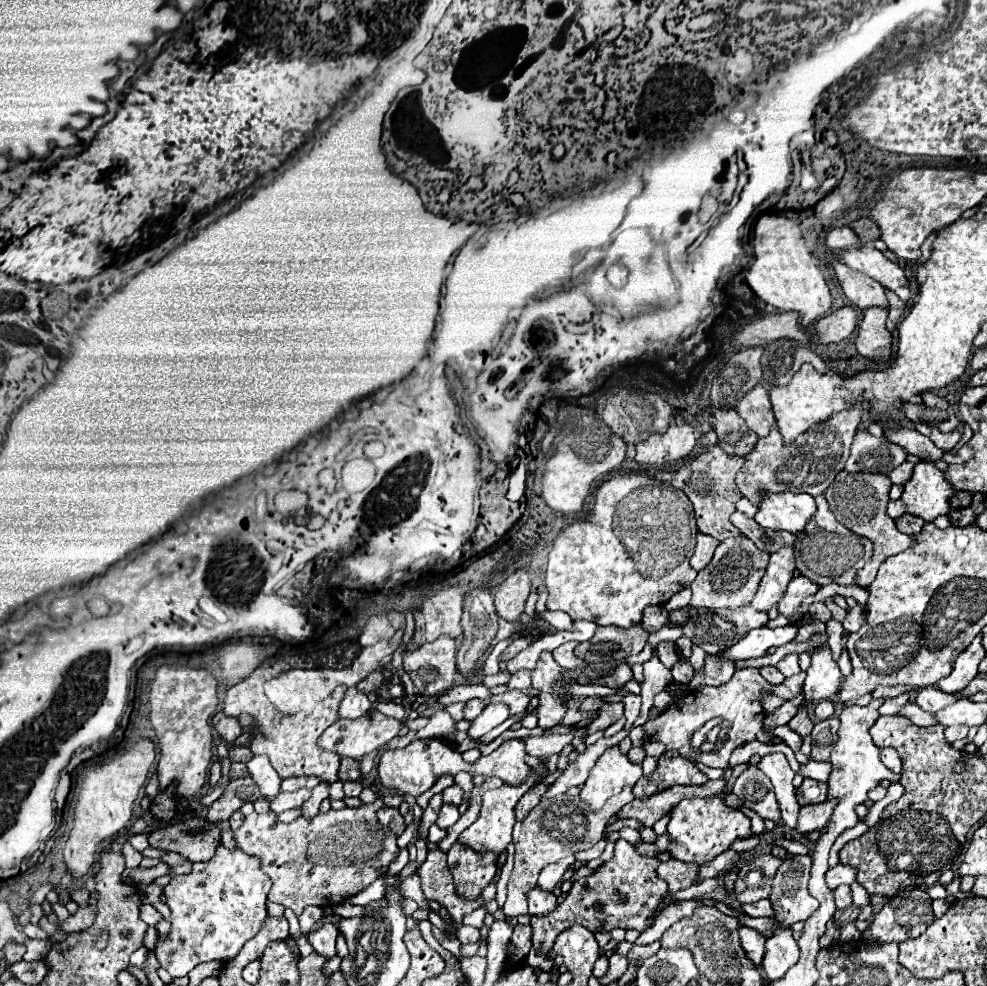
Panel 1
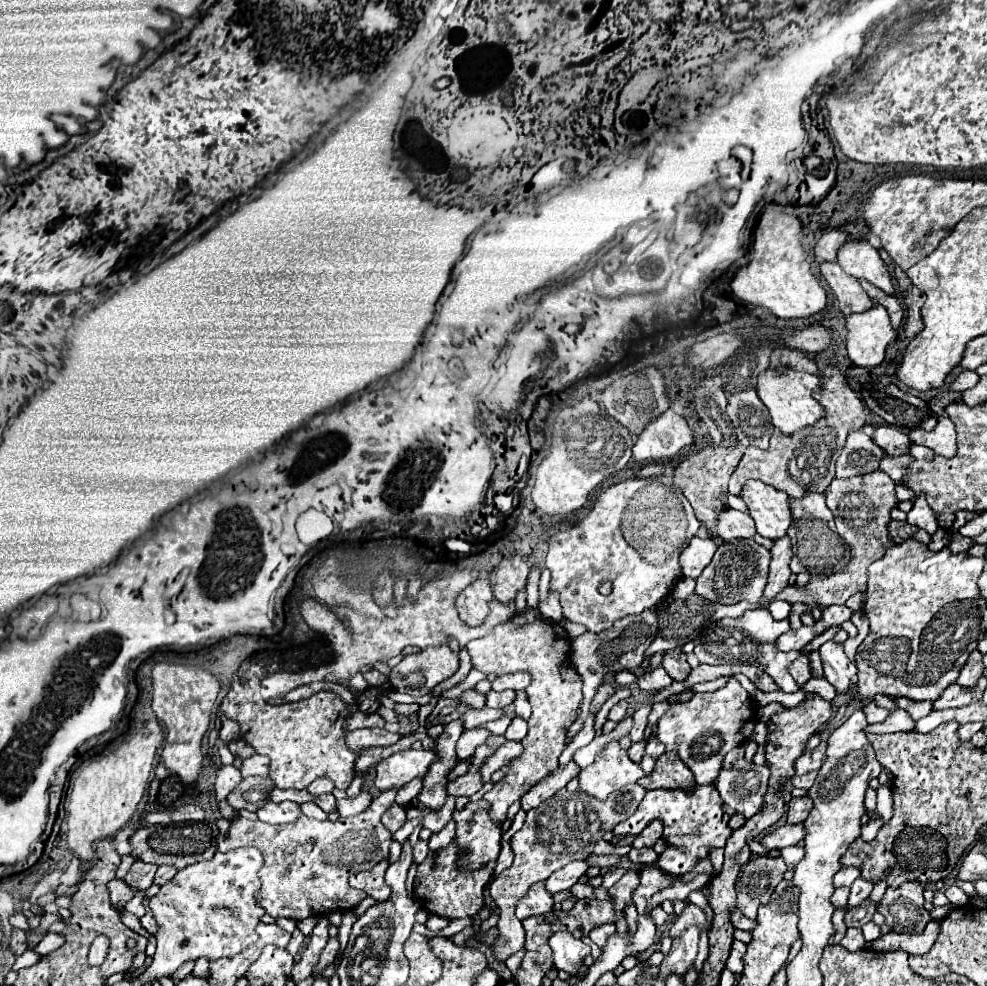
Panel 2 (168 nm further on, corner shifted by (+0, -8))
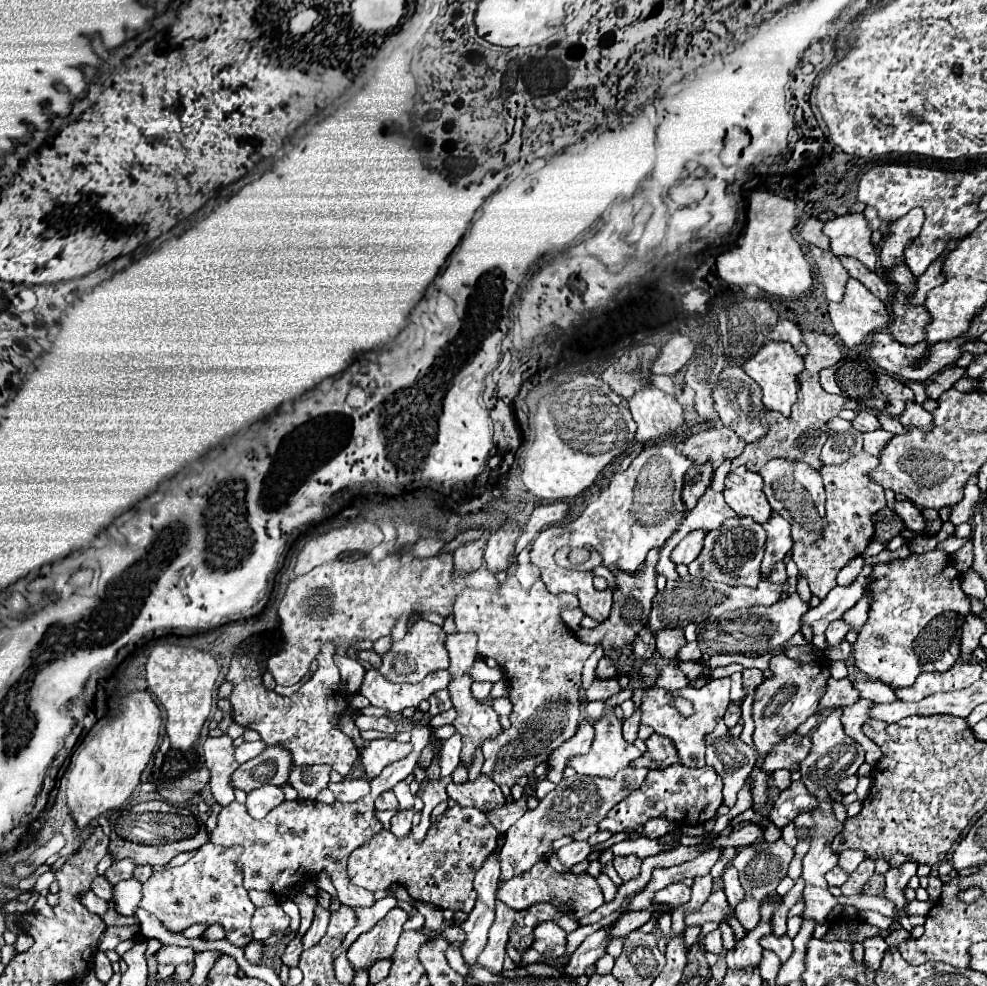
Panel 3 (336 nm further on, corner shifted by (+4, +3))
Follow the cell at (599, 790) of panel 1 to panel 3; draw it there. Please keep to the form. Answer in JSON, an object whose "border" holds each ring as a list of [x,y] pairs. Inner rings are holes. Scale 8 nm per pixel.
{"border":[[[608,711],[602,719],[598,719],[594,723],[594,729],[596,735],[590,751],[586,755],[570,759],[568,763],[572,769],[576,769],[576,773],[610,779],[620,769],[628,767],[630,761],[642,755],[642,751],[624,741],[622,721],[618,721],[614,711]]]}

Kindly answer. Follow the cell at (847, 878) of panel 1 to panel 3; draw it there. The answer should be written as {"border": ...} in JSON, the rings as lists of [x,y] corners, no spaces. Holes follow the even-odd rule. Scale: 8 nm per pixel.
{"border":[[[848,849],[840,855],[840,861],[838,861],[838,867],[842,867],[846,873],[852,873],[864,859],[866,855],[862,851],[854,851],[854,849]]]}

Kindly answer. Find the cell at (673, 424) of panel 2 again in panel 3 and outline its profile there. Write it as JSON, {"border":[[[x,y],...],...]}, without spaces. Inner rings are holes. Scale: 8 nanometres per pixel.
{"border":[[[656,387],[638,391],[628,401],[628,407],[638,425],[636,441],[640,443],[664,437],[684,423],[682,407],[678,405],[678,401]]]}

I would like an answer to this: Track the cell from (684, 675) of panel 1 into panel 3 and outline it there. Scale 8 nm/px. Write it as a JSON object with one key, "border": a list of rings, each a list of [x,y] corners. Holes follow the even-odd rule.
{"border":[[[662,629],[662,631],[656,631],[656,651],[666,661],[678,659],[678,651],[684,645],[686,645],[686,639],[684,639],[684,631],[682,629]]]}

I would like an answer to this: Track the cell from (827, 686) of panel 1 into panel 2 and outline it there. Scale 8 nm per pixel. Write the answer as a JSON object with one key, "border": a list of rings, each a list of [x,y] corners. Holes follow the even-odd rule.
{"border":[[[834,640],[820,646],[820,658],[824,666],[824,678],[836,686],[838,694],[844,694],[856,676],[856,664],[844,654],[842,644]]]}

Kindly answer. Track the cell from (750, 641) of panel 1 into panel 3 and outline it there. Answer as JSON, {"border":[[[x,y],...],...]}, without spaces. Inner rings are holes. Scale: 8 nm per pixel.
{"border":[[[864,565],[860,577],[848,585],[848,587],[834,587],[828,597],[818,605],[818,607],[810,607],[806,611],[806,617],[802,617],[802,625],[810,625],[814,635],[816,635],[816,647],[820,651],[826,651],[826,643],[824,643],[824,631],[826,627],[840,619],[850,607],[854,607],[862,595],[864,595],[864,589],[866,589],[866,583],[868,583],[868,577],[870,577],[870,567]]]}

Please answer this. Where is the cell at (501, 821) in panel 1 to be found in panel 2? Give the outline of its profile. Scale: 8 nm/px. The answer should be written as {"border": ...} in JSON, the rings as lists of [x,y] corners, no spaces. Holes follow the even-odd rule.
{"border":[[[526,608],[524,612],[516,612],[510,620],[494,626],[494,630],[490,634],[486,634],[478,640],[470,640],[466,644],[466,648],[472,658],[472,668],[476,668],[485,675],[493,673],[496,676],[502,676],[515,672],[528,672],[532,676],[530,684],[526,686],[528,702],[532,706],[532,716],[528,718],[528,734],[522,738],[524,750],[518,758],[506,762],[510,766],[508,774],[500,782],[494,782],[494,788],[484,794],[484,798],[492,804],[490,818],[492,820],[498,818],[500,822],[504,822],[508,806],[512,802],[520,800],[520,796],[524,796],[534,784],[538,784],[538,780],[542,780],[542,776],[548,776],[554,768],[558,768],[558,758],[568,744],[566,732],[568,732],[570,724],[578,718],[578,710],[580,710],[580,702],[582,702],[582,682],[578,682],[578,680],[568,682],[560,676],[560,668],[570,662],[570,636],[566,634],[566,630],[562,628],[560,622],[544,618],[536,608]]]}

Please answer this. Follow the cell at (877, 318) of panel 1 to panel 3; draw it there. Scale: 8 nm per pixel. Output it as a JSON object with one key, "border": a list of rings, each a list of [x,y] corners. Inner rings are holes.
{"border":[[[856,279],[848,281],[846,295],[840,303],[828,303],[828,313],[830,313],[830,319],[832,319],[836,333],[840,335],[840,339],[844,341],[844,345],[848,349],[858,349],[860,345],[864,345],[868,335],[886,329],[890,323],[890,313],[886,309],[886,305]]]}

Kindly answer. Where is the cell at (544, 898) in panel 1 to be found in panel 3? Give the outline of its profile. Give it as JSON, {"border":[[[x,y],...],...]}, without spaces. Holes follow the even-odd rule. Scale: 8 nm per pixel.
{"border":[[[540,861],[530,871],[522,873],[518,877],[512,877],[510,881],[498,885],[498,899],[502,899],[512,909],[526,909],[526,907],[540,903],[540,901],[546,901],[552,905],[572,903],[576,909],[576,915],[574,915],[576,921],[582,919],[584,915],[592,913],[594,909],[598,909],[604,903],[602,891],[592,875],[588,875],[587,872],[580,873],[580,875],[574,875],[572,872],[558,873],[546,861]]]}

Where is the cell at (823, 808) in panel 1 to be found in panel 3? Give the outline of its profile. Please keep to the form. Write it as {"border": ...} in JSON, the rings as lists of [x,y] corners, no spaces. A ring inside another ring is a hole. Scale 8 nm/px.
{"border":[[[748,823],[748,825],[744,825],[742,829],[730,833],[728,837],[724,837],[724,835],[716,837],[716,839],[714,839],[714,847],[720,849],[720,847],[732,845],[732,847],[736,847],[736,849],[742,849],[742,847],[748,847],[750,843],[754,843],[756,839],[760,839],[762,835],[764,835],[764,827],[762,827],[762,825],[758,825],[758,823]]]}

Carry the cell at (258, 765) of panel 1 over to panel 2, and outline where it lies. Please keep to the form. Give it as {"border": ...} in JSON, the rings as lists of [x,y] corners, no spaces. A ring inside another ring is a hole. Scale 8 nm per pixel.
{"border":[[[254,754],[242,760],[240,766],[242,776],[268,776],[268,760],[262,754]]]}

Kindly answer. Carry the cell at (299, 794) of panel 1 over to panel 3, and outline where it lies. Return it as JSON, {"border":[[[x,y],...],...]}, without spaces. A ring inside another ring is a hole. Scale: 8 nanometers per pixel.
{"border":[[[262,785],[260,789],[254,789],[254,793],[248,793],[246,807],[248,813],[254,819],[264,819],[274,807],[278,807],[284,801],[284,791],[282,787],[274,785]]]}

